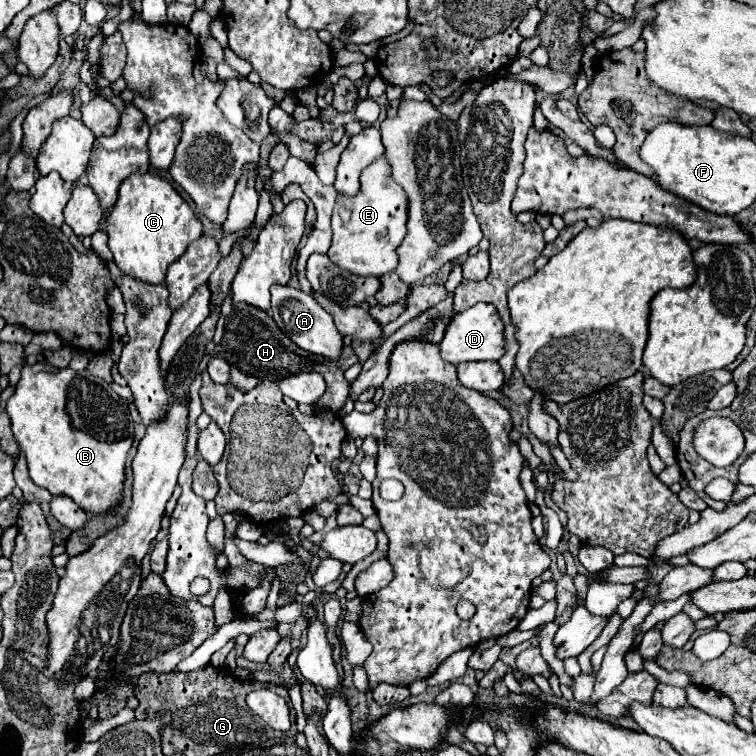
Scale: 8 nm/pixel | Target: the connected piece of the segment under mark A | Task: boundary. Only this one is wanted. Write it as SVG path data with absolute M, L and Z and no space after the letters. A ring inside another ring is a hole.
M273 284L271 286L271 316L277 322L277 326L303 350L311 354L325 356L329 360L337 360L341 346L343 346L343 336L333 324L333 316L317 304L317 300L309 294L305 294L299 288L293 288L289 284Z

